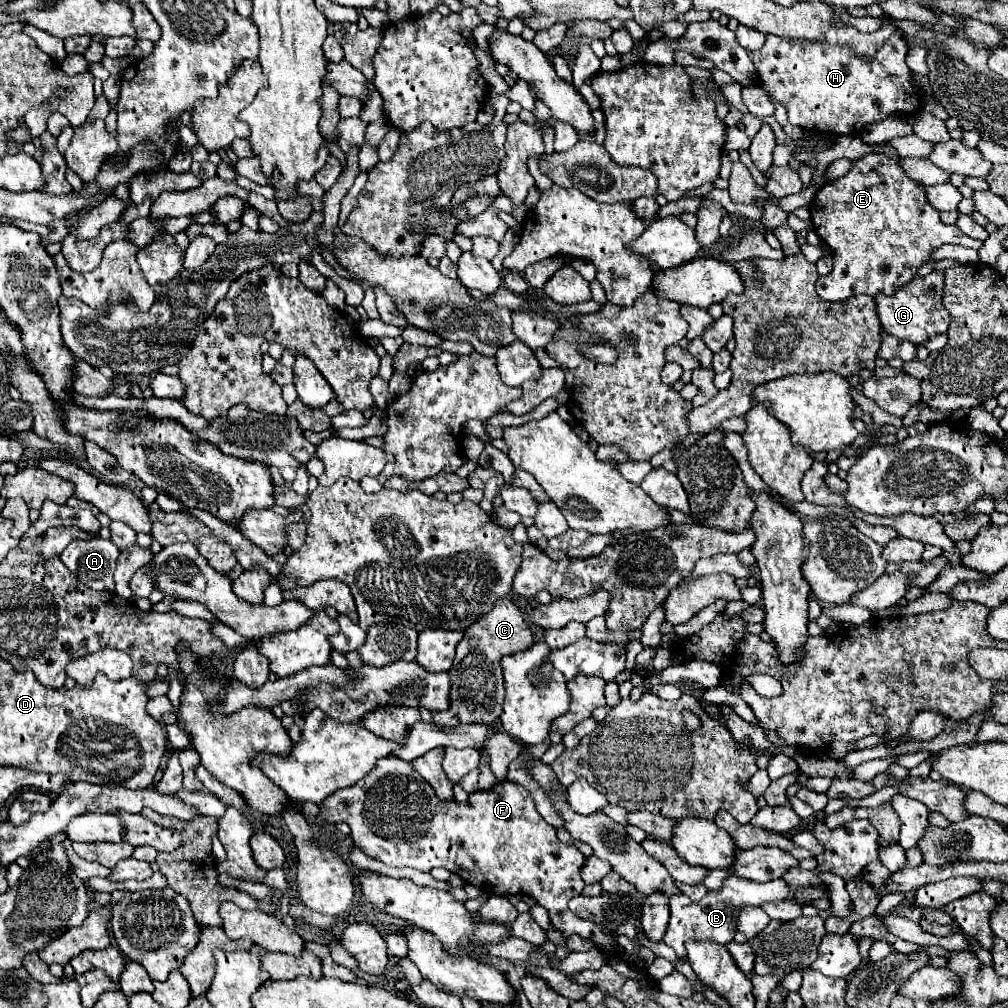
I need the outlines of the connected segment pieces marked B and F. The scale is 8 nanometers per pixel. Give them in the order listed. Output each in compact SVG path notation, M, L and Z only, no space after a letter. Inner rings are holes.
M729 875L723 881L723 887L719 891L707 891L707 895L699 901L691 901L687 895L675 895L669 901L671 907L671 919L667 925L667 933L663 941L675 949L679 957L685 957L685 943L689 939L713 939L715 943L727 945L733 941L733 935L737 933L737 911L741 907L751 905L751 907L763 907L767 903L777 903L783 899L797 899L793 889L785 883L785 879L773 879L769 883L753 883L749 879L741 879L737 875Z
M391 755L391 757L381 759L381 761L377 763L377 767L373 767L373 771L371 771L365 779L361 779L361 783L355 783L353 787L347 787L347 789L341 789L341 791L337 791L337 795L331 795L329 799L325 799L325 803L321 803L321 815L319 815L319 817L321 817L323 821L329 821L329 823L345 821L345 823L351 827L353 843L355 843L365 855L369 855L369 857L373 857L373 859L379 859L379 861L383 861L385 865L391 865L391 867L413 867L413 869L425 871L425 873L429 873L429 871L435 869L435 867L445 867L445 869L449 869L451 873L459 875L465 883L475 885L475 887L479 887L479 889L487 889L487 891L483 891L483 893L489 893L489 895L503 895L503 897L509 897L509 895L531 895L539 905L543 905L543 907L549 911L551 923L553 923L557 929L561 929L565 935L577 933L577 935L589 939L597 949L611 951L611 953L617 953L617 951L619 951L617 943L609 943L609 935L603 933L601 927L597 927L595 923L583 921L583 919L579 919L577 915L573 915L573 913L569 911L569 907L567 907L569 899L573 899L573 897L580 895L582 887L585 885L580 874L581 868L585 863L585 857L579 853L579 849L577 849L575 845L563 845L563 843L557 839L555 827L549 825L549 823L539 815L539 811L537 811L537 807L535 807L535 801L533 801L531 793L529 793L525 787L517 785L517 783L499 781L491 791L475 791L475 793L469 793L469 803L441 801L441 799L433 793L433 787L431 787L425 779L421 779L421 775L417 775L417 771L413 771L411 763L407 763L407 761L403 761L403 759Z

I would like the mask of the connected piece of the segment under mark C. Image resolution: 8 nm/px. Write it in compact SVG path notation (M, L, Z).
M501 599L501 603L497 603L497 607L493 607L489 615L483 615L481 619L477 619L477 623L469 625L465 637L459 641L457 655L449 671L451 681L457 681L457 689L453 689L451 693L453 697L449 709L433 713L433 723L449 727L459 723L499 725L505 699L501 657L525 651L531 645L533 645L533 633L525 623L521 611L509 599Z

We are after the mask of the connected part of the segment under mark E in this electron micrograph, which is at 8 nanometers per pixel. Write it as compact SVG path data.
M879 153L865 155L851 165L849 173L825 183L815 193L813 205L809 209L815 233L821 235L821 241L833 253L833 271L827 277L819 277L817 281L817 293L825 301L845 301L847 297L857 293L867 293L871 297L875 297L877 293L893 295L899 287L903 287L917 275L917 269L937 247L943 244L954 245L955 240L956 244L978 251L983 244L982 241L961 234L960 229L954 229L955 225L943 224L939 211L927 201L925 189L903 173L901 161L897 157L891 159Z

